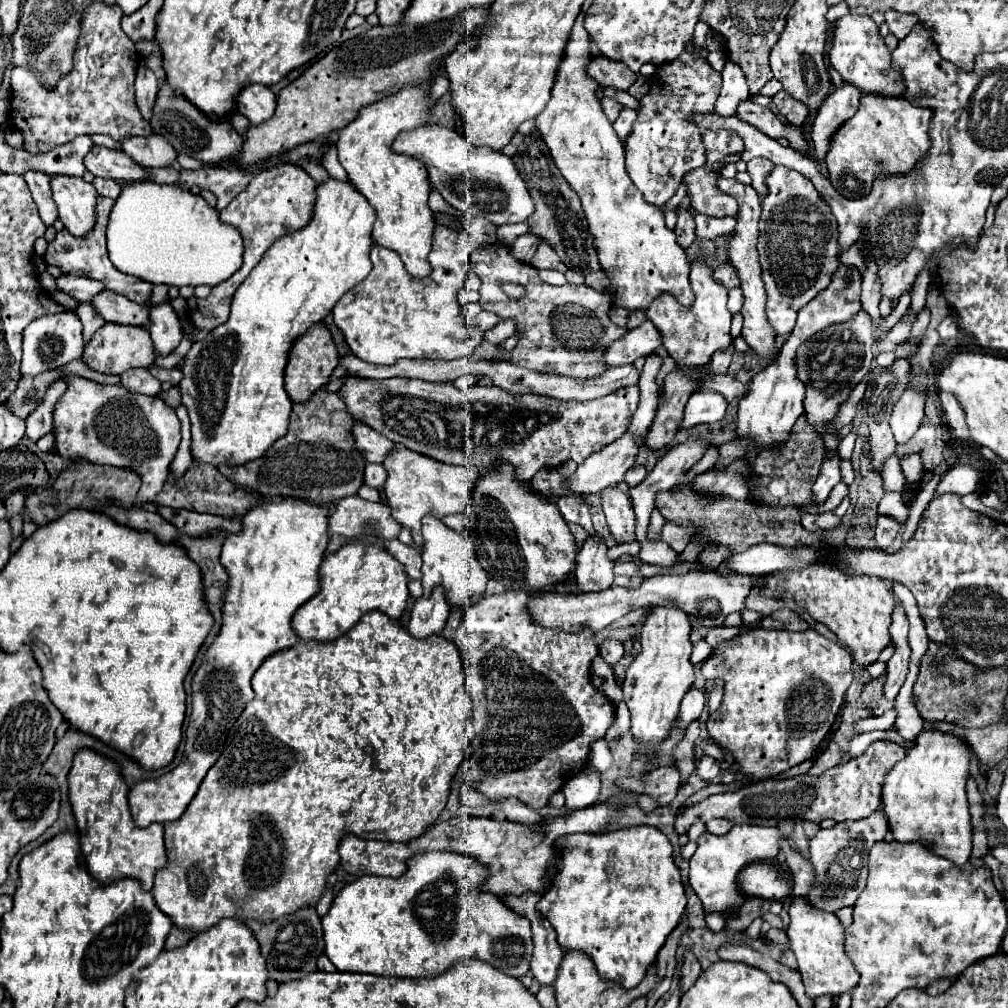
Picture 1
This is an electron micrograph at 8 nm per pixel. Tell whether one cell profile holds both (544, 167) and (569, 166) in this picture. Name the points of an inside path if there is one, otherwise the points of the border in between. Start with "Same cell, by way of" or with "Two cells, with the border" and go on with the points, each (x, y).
Two cells, with the border (542, 140), (547, 146), (548, 154), (553, 158), (557, 169), (560, 170), (566, 182), (576, 193)

